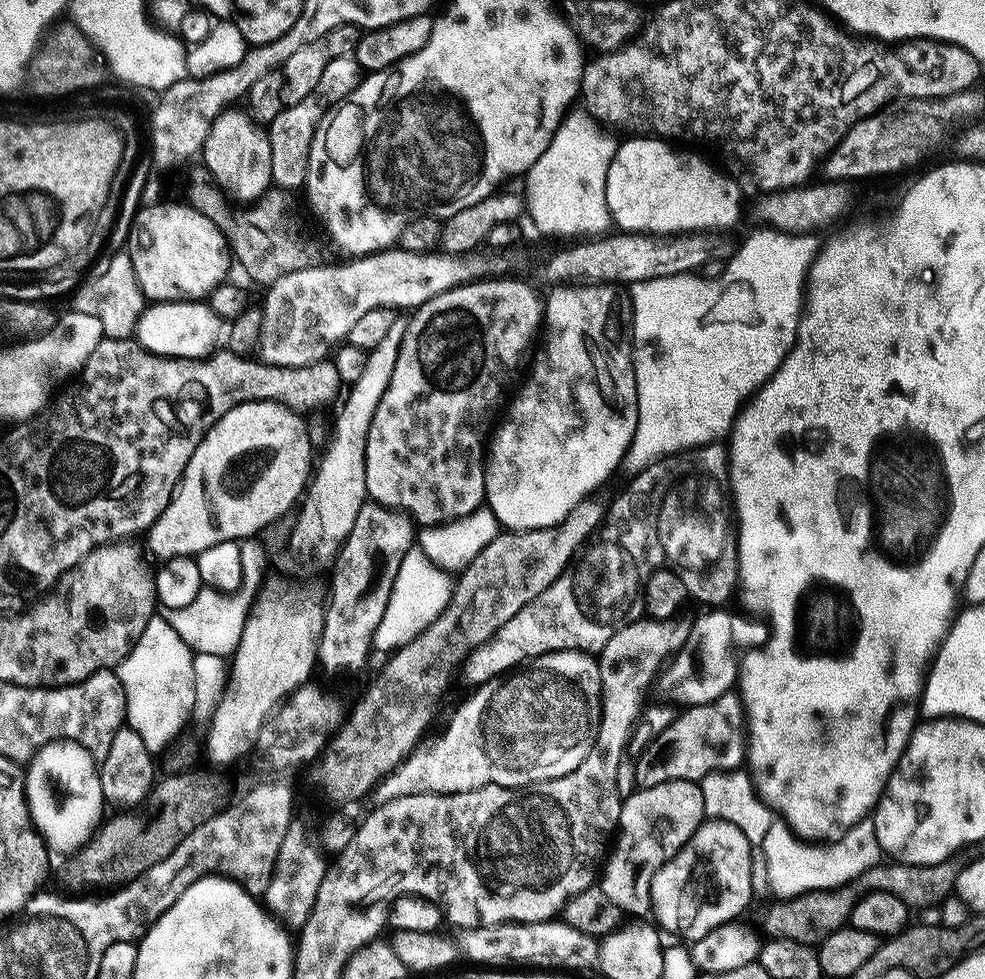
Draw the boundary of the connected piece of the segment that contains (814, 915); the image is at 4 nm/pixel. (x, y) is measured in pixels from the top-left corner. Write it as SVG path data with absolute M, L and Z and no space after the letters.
M952 858L944 860L941 864L881 862L874 868L867 868L857 880L852 881L850 884L844 884L840 888L823 888L820 892L807 892L789 900L777 899L775 901L776 904L770 905L764 912L765 933L763 935L774 940L793 940L794 942L818 946L827 936L834 934L834 930L845 927L851 921L852 908L865 892L889 892L898 898L902 898L902 902L907 904L909 909L912 910L916 910L916 908L928 908L931 904L940 904L947 896L951 897L953 895L958 871L958 864L955 864L956 862Z

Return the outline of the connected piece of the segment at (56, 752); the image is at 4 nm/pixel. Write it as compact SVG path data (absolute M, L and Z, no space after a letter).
M56 740L36 753L26 768L26 787L32 821L53 849L79 849L101 823L100 815L104 812L106 801L97 761L72 740Z

